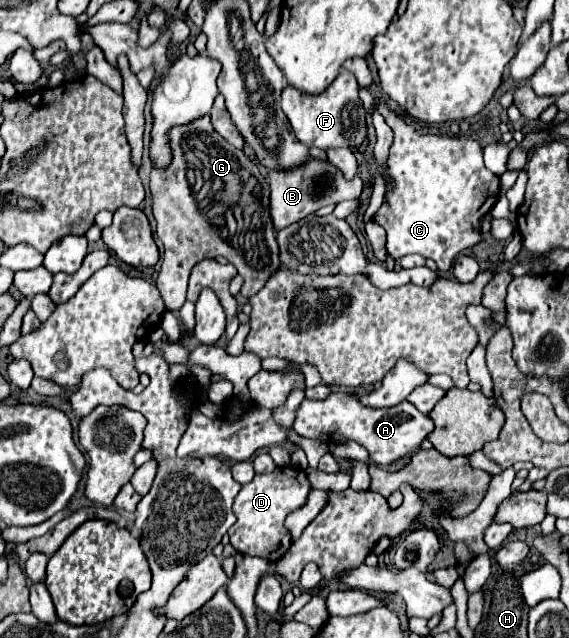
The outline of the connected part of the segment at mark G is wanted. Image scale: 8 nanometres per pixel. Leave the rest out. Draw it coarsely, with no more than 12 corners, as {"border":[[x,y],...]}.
{"border":[[202,116],[168,132],[150,190],[162,302],[224,256],[260,292],[280,268],[268,184]]}

